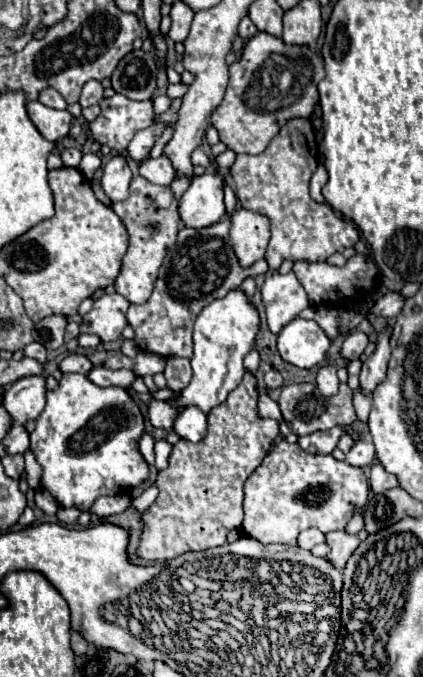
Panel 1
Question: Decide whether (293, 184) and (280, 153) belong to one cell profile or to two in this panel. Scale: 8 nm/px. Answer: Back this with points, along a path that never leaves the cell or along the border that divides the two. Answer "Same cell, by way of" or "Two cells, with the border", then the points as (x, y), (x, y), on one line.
Same cell, by way of (287, 169)

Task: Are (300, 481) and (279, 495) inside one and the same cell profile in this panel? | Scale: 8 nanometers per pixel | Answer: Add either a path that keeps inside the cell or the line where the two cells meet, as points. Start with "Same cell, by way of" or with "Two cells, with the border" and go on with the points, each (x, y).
Same cell, by way of (287, 489), (277, 491)

